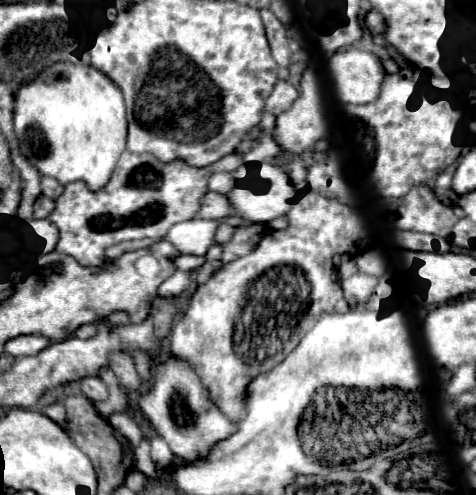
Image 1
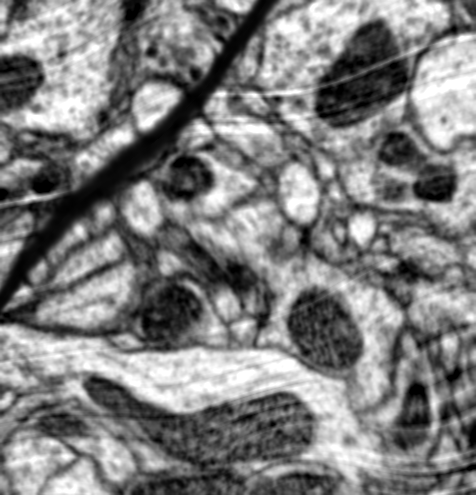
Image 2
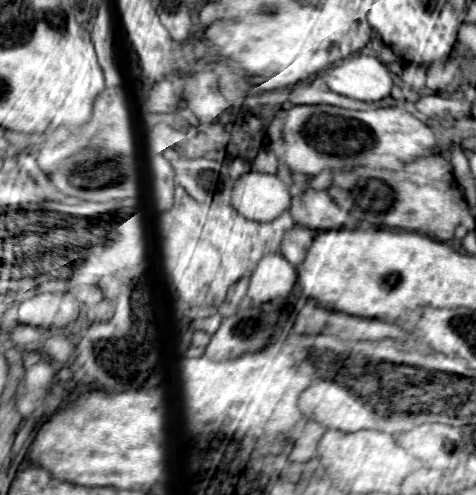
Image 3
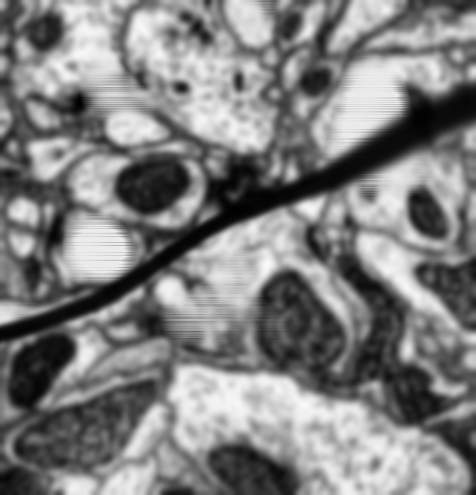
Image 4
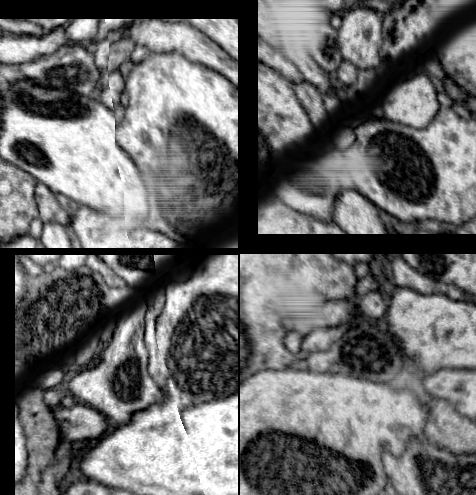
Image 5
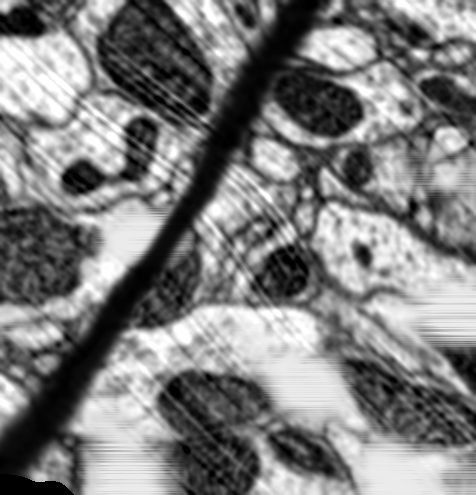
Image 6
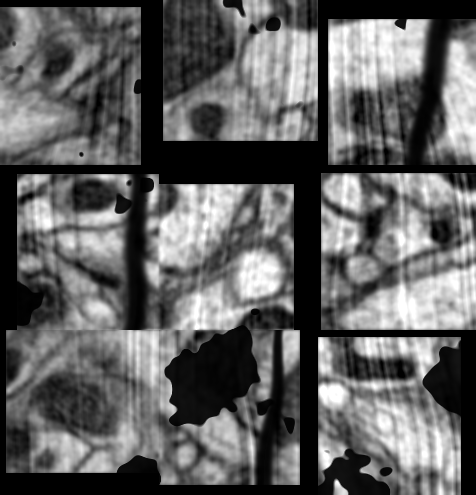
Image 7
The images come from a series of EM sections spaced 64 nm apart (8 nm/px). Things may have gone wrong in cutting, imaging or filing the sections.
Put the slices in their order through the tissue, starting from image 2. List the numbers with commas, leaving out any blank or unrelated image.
2, 1, 7, 5, 6, 4, 3

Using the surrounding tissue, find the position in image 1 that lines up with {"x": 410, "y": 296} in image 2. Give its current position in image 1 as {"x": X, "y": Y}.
{"x": 160, "y": 327}

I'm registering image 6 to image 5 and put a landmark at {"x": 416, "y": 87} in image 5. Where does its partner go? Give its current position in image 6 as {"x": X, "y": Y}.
{"x": 337, "y": 34}

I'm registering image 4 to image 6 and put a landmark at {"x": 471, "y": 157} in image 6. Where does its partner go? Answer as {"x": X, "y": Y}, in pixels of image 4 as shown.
{"x": 2, "y": 227}

